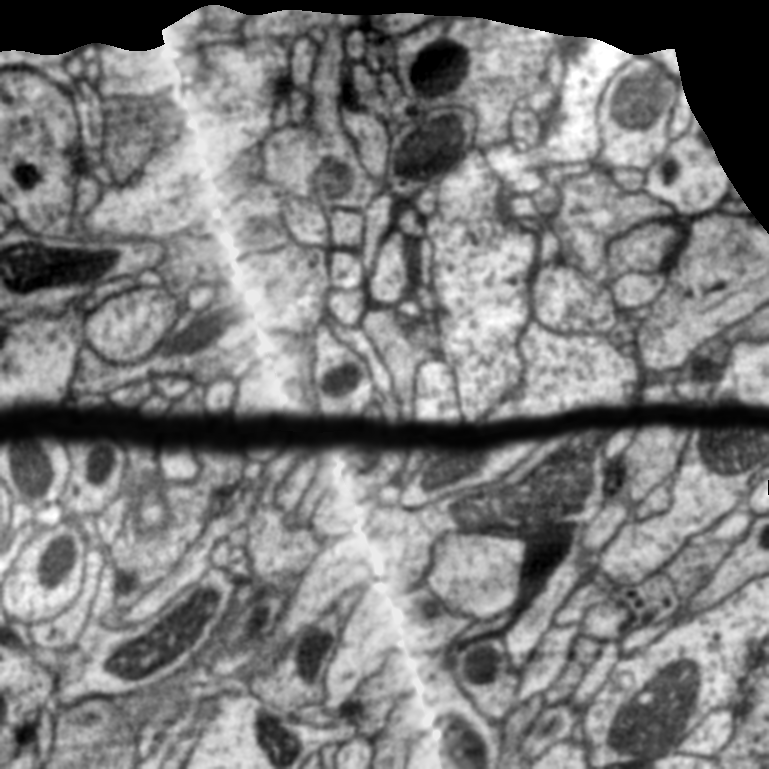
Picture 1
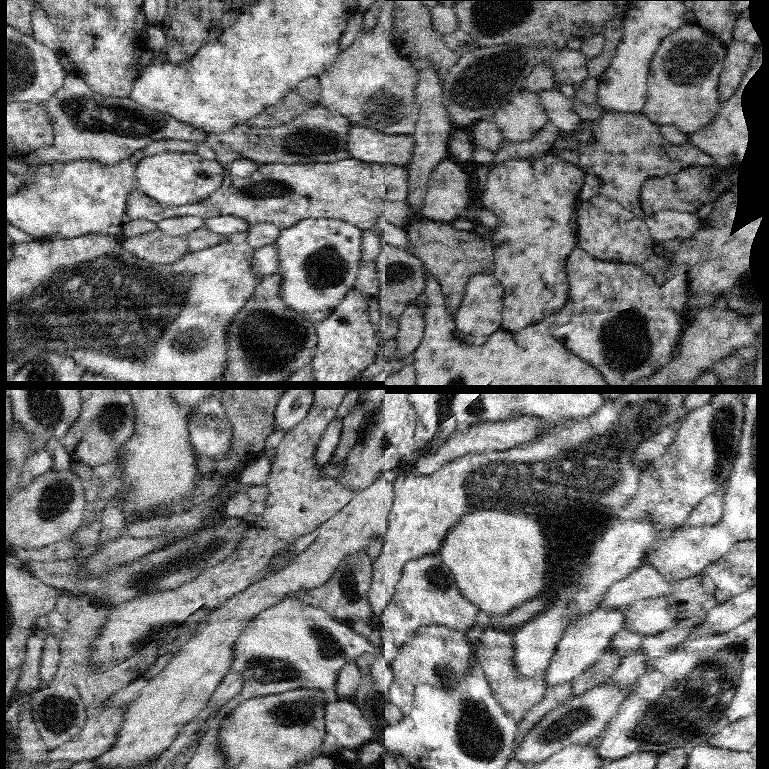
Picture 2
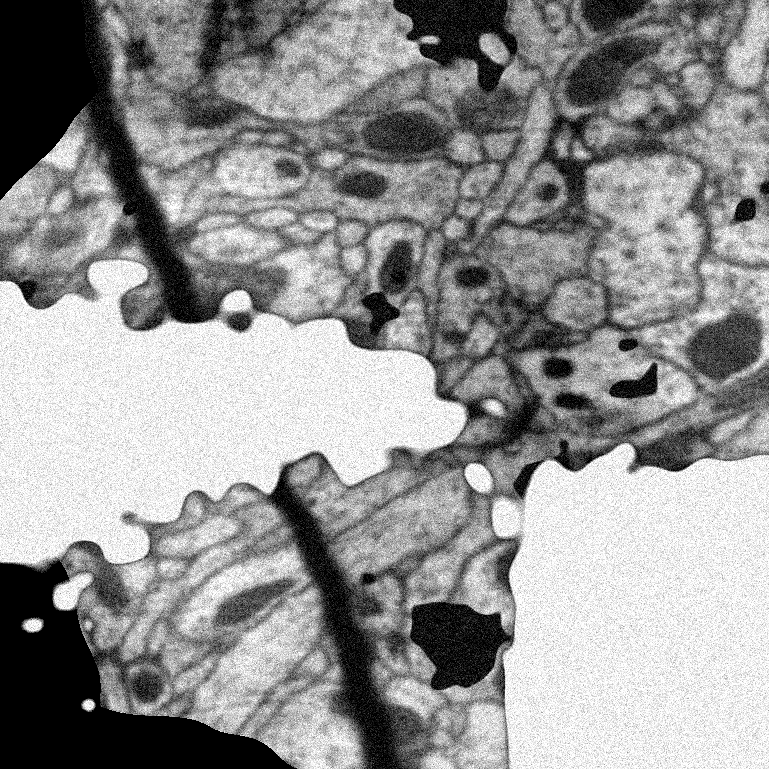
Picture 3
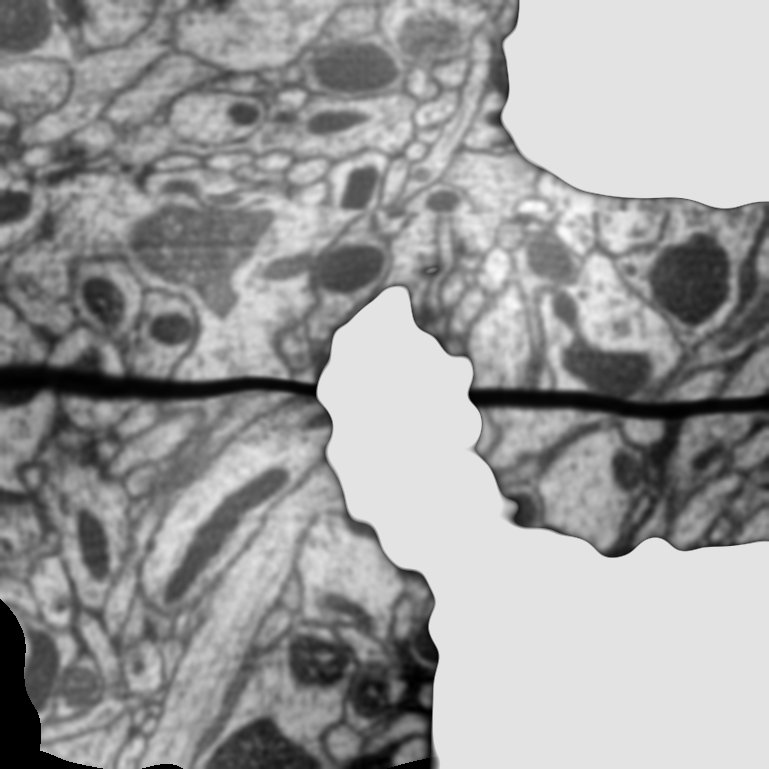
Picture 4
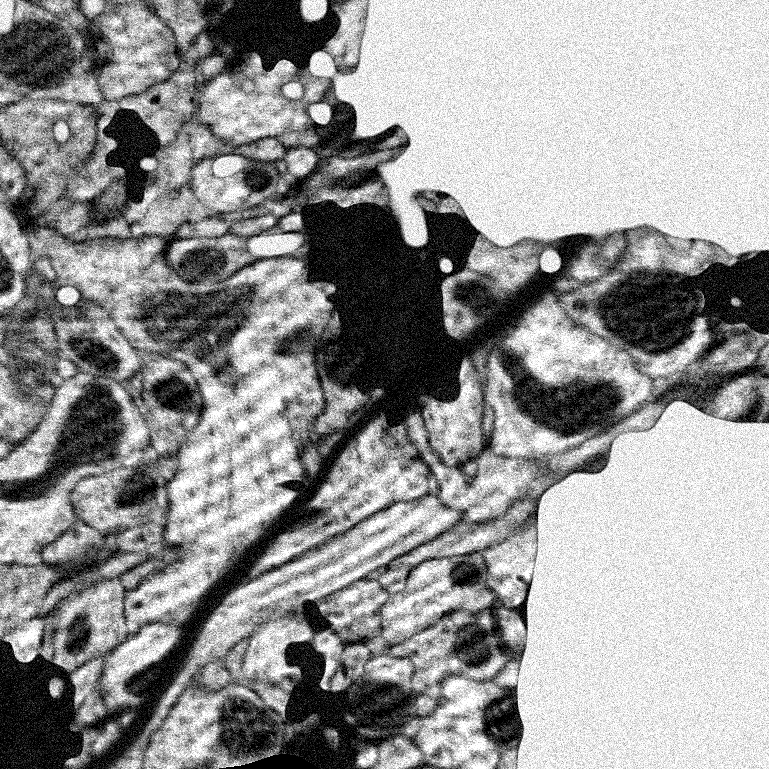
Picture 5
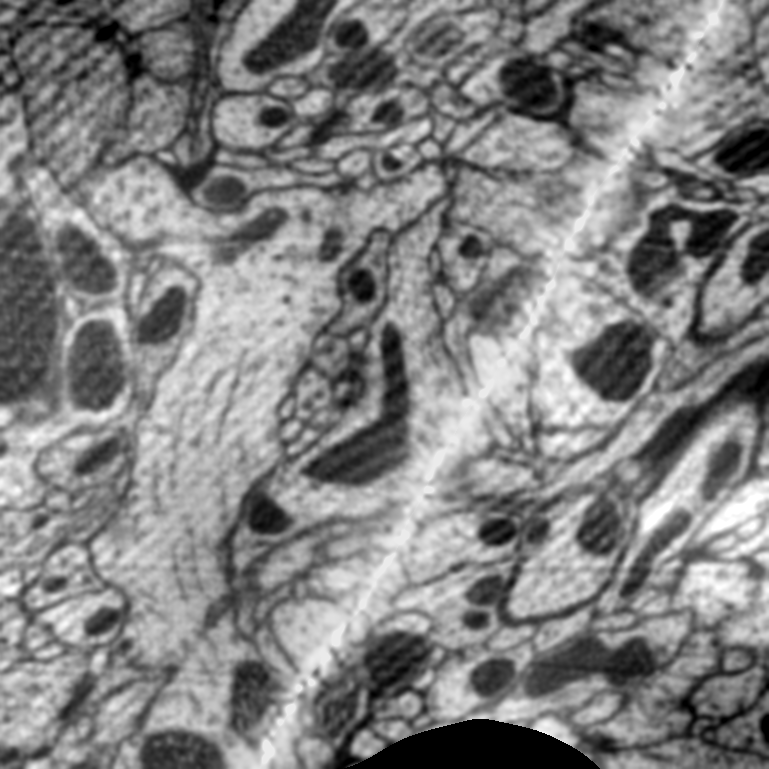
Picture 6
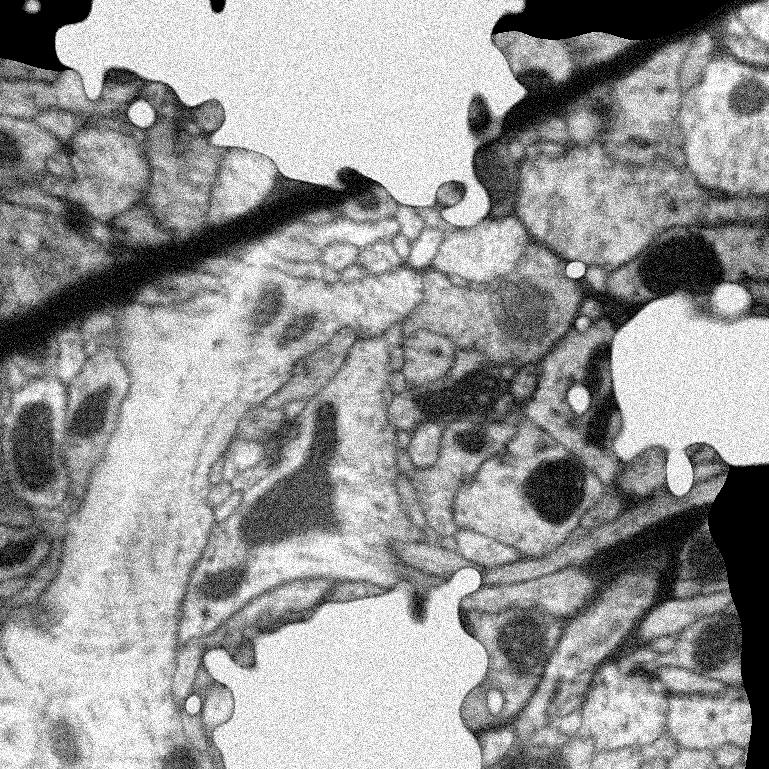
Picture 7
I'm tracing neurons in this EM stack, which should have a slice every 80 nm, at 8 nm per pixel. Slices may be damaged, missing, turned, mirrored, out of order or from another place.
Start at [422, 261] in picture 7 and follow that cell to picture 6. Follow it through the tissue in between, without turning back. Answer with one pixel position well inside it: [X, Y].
[465, 131]

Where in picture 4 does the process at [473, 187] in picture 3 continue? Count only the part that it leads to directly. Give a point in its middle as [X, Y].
[433, 114]

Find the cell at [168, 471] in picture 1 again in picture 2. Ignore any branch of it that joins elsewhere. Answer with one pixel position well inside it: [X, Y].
[209, 432]

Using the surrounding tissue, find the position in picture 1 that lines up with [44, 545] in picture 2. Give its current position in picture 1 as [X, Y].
[42, 626]

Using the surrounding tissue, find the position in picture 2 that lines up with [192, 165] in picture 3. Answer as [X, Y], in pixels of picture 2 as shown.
[123, 171]

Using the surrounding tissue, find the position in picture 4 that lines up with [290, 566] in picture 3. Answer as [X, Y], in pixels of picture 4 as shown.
[265, 467]

